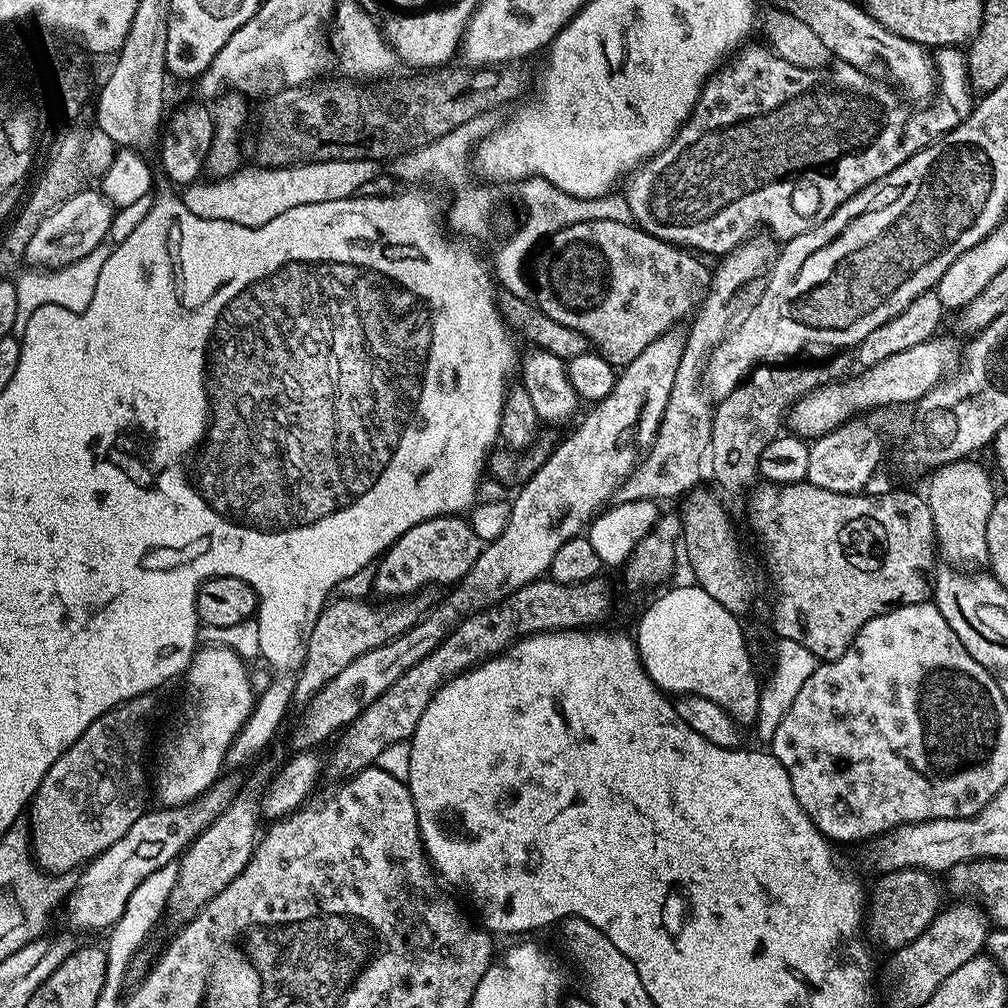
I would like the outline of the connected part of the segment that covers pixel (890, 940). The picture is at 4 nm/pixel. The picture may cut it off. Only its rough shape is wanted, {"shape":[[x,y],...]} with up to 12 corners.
{"shape":[[925,869],[877,875],[866,928],[904,948],[945,907],[941,877]]}

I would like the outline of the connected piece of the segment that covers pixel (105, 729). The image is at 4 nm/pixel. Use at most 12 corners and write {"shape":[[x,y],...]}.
{"shape":[[152,694],[115,704],[26,812],[46,871],[87,865],[144,815]]}

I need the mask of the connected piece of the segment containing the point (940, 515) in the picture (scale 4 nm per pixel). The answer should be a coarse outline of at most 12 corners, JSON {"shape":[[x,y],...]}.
{"shape":[[941,464],[926,491],[939,551],[964,570],[987,565],[991,474]]}

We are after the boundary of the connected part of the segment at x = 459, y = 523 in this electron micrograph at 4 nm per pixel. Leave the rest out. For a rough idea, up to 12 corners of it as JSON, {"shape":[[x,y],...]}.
{"shape":[[463,515],[418,522],[379,557],[374,592],[455,585],[484,551]]}

